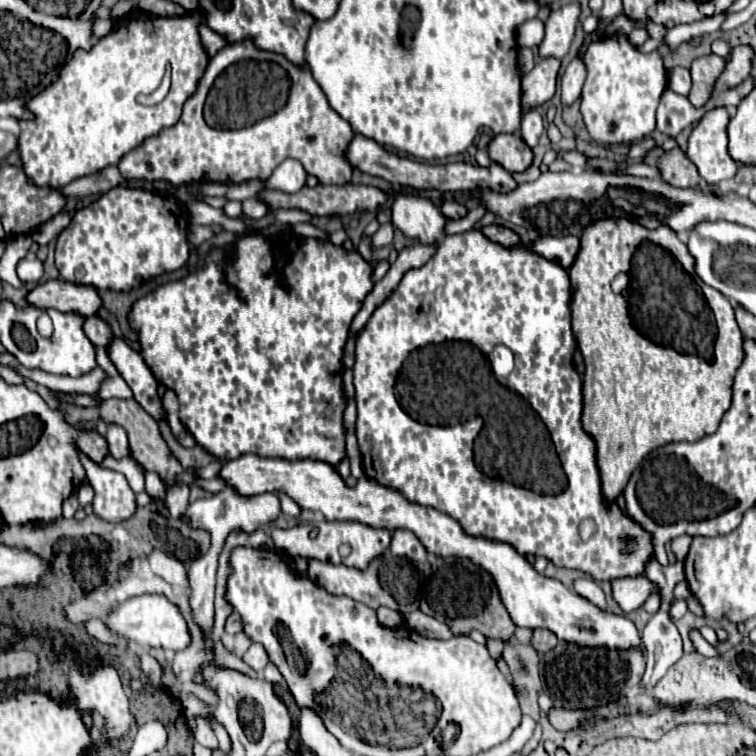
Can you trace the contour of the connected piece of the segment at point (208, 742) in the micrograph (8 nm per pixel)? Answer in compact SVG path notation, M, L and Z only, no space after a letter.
M196 719L196 721L198 721L198 733L196 733L198 743L204 745L204 747L208 747L208 749L212 749L212 751L218 749L218 741L216 741L210 725L206 721L202 721L202 719Z

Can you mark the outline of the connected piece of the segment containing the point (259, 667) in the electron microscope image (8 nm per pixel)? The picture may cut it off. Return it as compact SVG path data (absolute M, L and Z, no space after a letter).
M252 643L250 649L244 655L244 661L254 669L254 671L264 671L264 667L268 665L268 655L266 649L260 643Z

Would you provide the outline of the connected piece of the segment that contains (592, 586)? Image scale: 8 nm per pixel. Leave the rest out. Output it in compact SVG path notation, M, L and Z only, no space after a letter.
M576 579L574 587L572 587L578 595L586 597L590 603L594 603L600 609L606 609L606 599L604 599L604 591L598 587L598 583L594 579Z

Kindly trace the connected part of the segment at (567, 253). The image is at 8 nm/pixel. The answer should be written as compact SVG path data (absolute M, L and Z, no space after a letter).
M540 237L538 241L532 243L532 249L546 259L562 261L562 265L568 269L578 253L578 239L576 237L564 237L564 239Z

